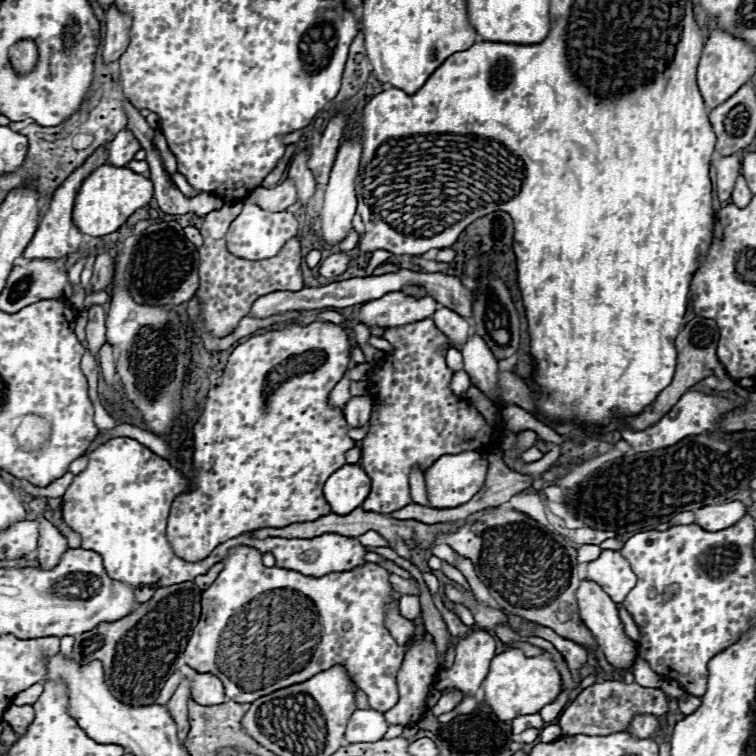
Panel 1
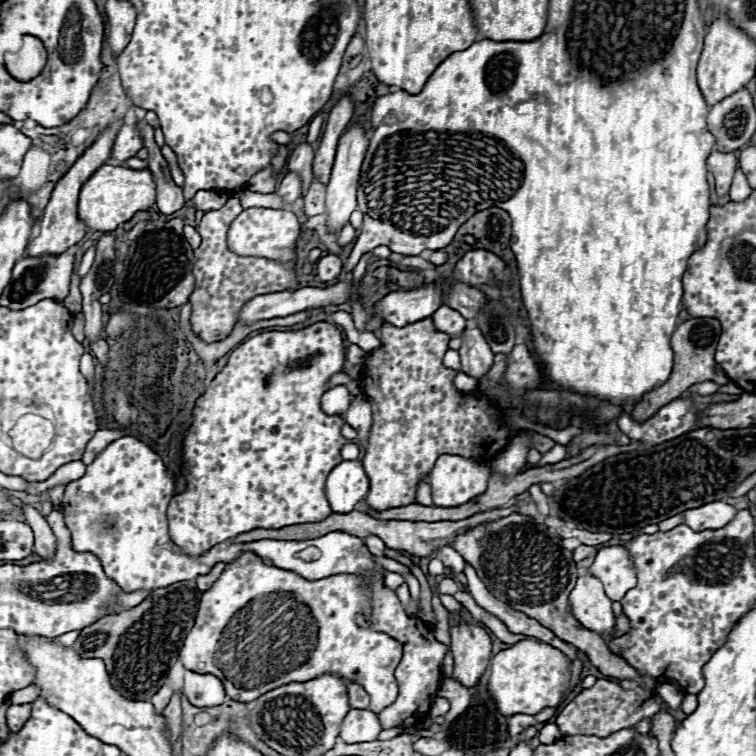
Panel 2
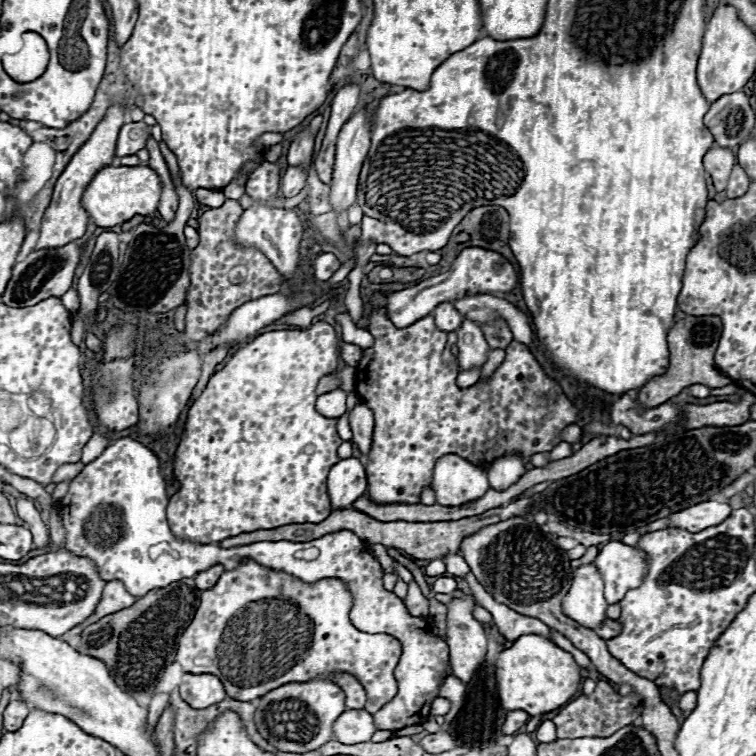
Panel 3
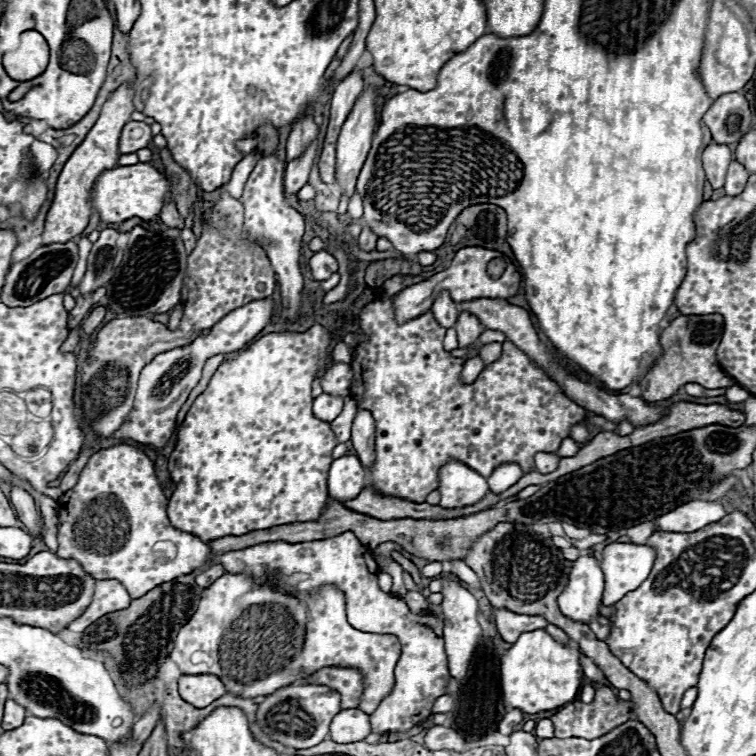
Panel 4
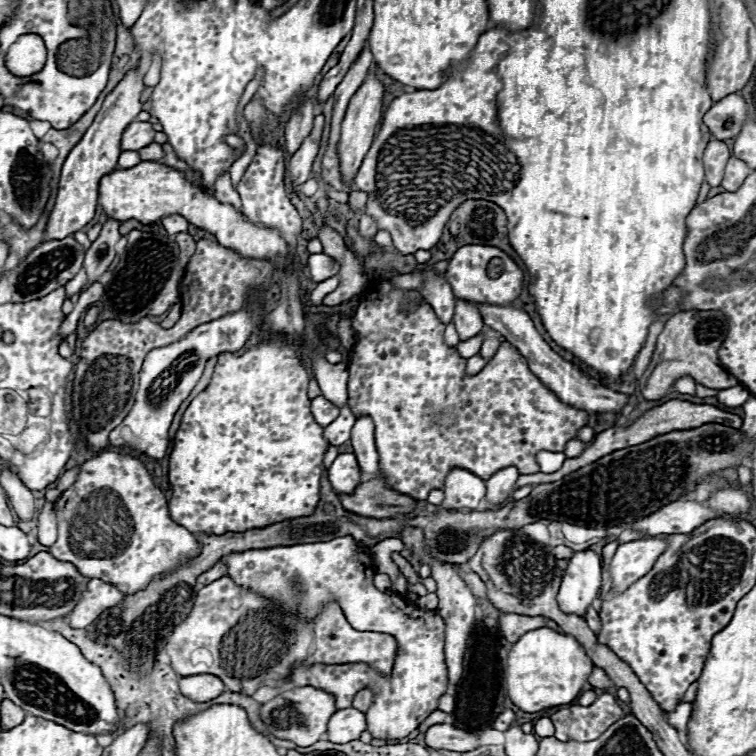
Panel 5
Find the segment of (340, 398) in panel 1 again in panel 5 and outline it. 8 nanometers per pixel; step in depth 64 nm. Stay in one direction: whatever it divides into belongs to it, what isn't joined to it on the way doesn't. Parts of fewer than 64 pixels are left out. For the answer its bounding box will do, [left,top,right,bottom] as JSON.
[312,396,338,426]

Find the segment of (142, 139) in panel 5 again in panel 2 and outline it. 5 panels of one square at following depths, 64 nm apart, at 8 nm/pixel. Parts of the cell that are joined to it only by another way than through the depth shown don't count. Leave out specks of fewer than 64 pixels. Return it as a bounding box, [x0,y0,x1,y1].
[112,124,142,160]

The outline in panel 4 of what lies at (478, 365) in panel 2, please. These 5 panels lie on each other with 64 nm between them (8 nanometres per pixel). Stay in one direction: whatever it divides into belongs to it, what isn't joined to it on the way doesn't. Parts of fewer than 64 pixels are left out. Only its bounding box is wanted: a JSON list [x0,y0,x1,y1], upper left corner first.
[454,314,484,348]

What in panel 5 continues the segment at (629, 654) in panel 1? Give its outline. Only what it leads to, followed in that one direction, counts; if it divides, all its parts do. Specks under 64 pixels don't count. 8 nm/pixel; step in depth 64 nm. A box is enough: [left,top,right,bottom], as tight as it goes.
[558,550,602,616]

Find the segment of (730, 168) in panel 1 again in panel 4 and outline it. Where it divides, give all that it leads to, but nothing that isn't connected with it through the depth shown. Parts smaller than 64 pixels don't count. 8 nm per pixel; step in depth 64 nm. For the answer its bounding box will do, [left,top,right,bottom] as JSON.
[702,142,732,188]

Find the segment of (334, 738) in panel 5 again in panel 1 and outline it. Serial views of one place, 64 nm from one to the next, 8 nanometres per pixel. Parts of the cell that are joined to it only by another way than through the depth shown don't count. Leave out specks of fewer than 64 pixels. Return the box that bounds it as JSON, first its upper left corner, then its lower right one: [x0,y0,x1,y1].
[346,710,388,744]

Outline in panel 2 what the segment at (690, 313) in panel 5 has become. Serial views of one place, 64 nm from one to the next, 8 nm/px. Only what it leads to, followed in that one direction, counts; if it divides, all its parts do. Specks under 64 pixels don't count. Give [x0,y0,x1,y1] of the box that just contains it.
[632,318,730,422]

